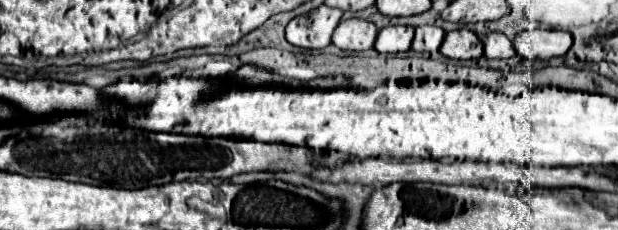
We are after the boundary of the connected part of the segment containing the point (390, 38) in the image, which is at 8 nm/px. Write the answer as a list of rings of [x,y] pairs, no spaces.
[[[387,26],[379,32],[377,42],[375,42],[375,50],[377,52],[407,52],[411,48],[411,40],[413,40],[413,26]]]

